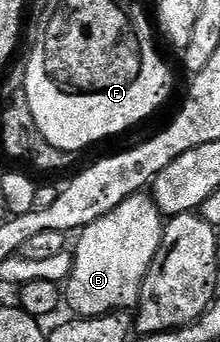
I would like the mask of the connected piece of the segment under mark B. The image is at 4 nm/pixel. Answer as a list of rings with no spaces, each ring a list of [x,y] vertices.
[[[141,193],[131,195],[118,209],[83,228],[74,246],[72,272],[66,280],[66,307],[86,319],[135,308],[146,273],[160,248],[165,222],[151,194]]]

